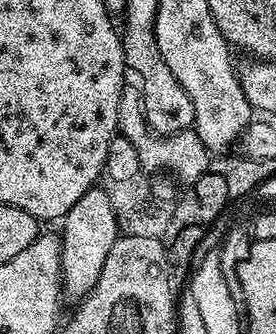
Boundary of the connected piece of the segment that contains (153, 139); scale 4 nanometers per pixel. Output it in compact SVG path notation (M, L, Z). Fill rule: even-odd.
M127 83L123 86L121 102L118 108L118 132L120 136L128 138L133 143L146 174L155 173L166 168L183 182L184 186L189 187L201 175L210 170L209 159L211 159L211 152L205 147L193 129L165 136L152 132L144 115L143 99L138 84L133 83L131 85L131 83Z

